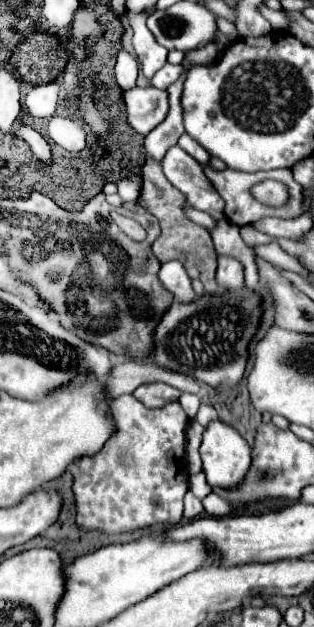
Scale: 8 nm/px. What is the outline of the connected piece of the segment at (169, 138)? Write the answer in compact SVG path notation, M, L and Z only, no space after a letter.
M184 59L182 61L182 77L170 85L168 91L168 103L170 103L170 111L166 115L166 119L162 121L162 125L158 125L156 129L152 129L152 133L146 135L146 155L154 157L154 161L162 161L162 157L166 155L166 151L170 147L176 145L178 137L184 133L184 125L182 125L182 105L180 105L180 97L182 97L182 87L186 81L186 73L192 69L192 61Z

